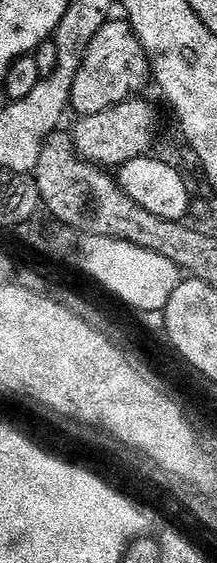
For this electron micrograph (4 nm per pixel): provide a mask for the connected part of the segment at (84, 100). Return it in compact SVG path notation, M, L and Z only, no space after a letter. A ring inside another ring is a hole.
M111 19L100 29L97 36L91 39L91 44L87 47L83 65L75 77L70 106L81 117L101 113L142 94L147 83L150 84L151 76L149 58L138 43L129 23L123 19Z

